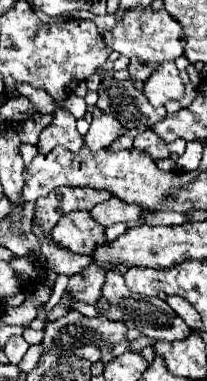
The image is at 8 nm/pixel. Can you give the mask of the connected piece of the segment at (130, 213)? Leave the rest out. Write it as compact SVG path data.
M110 198L102 204L96 204L90 214L96 222L104 224L106 228L116 224L116 222L134 222L140 218L140 214L146 214L148 210L144 210L144 206L138 206L138 204L126 204L118 198Z

